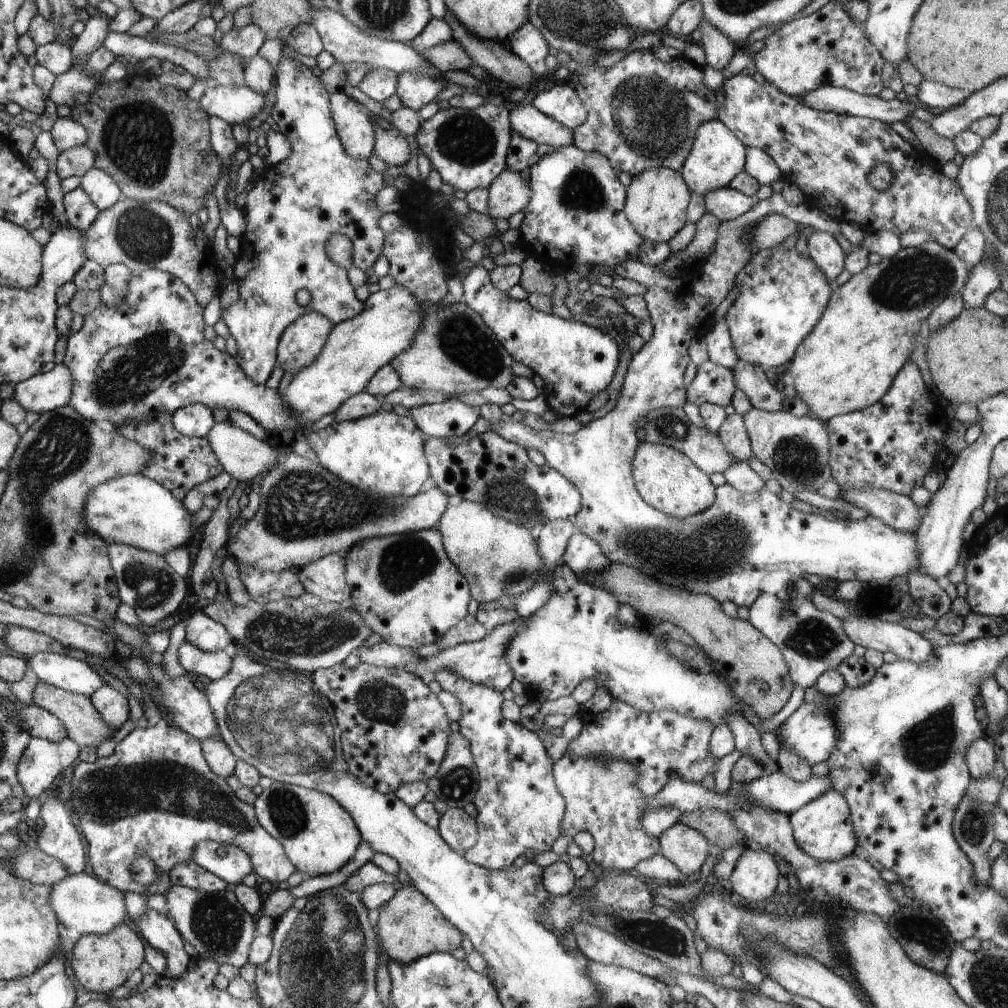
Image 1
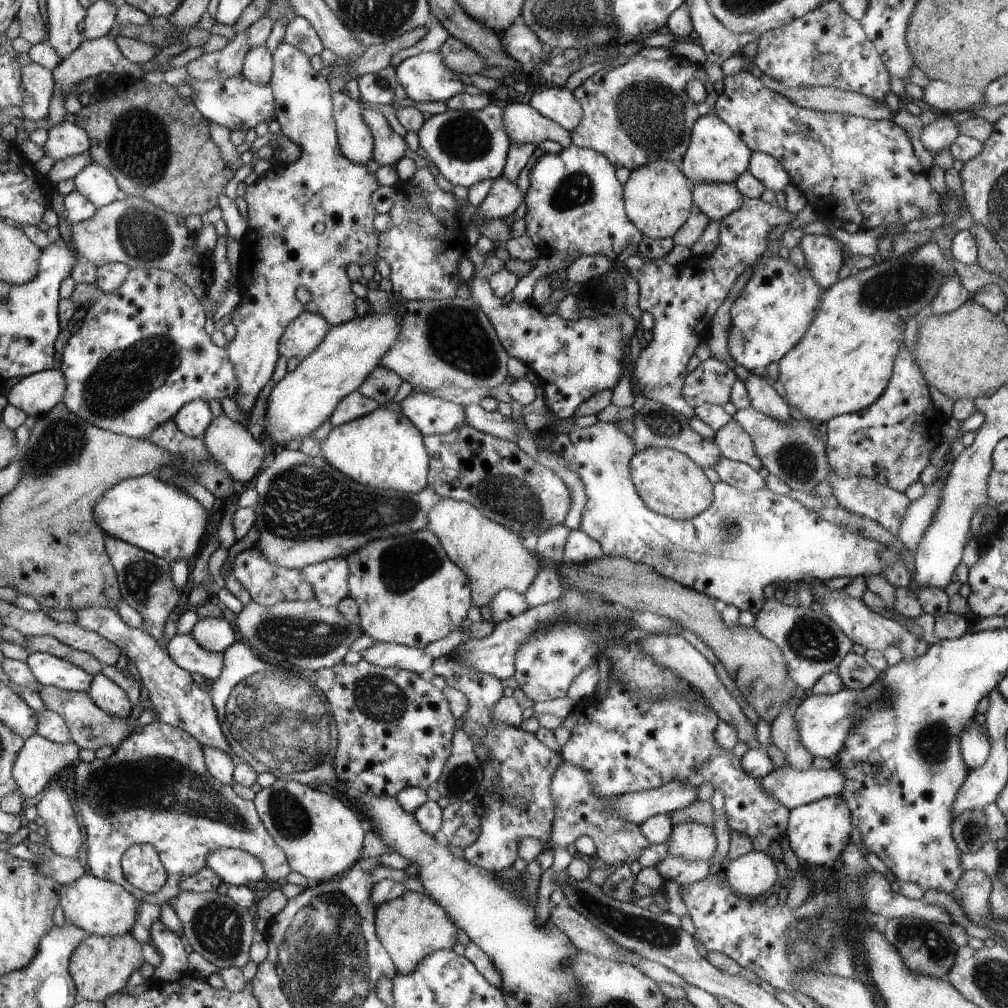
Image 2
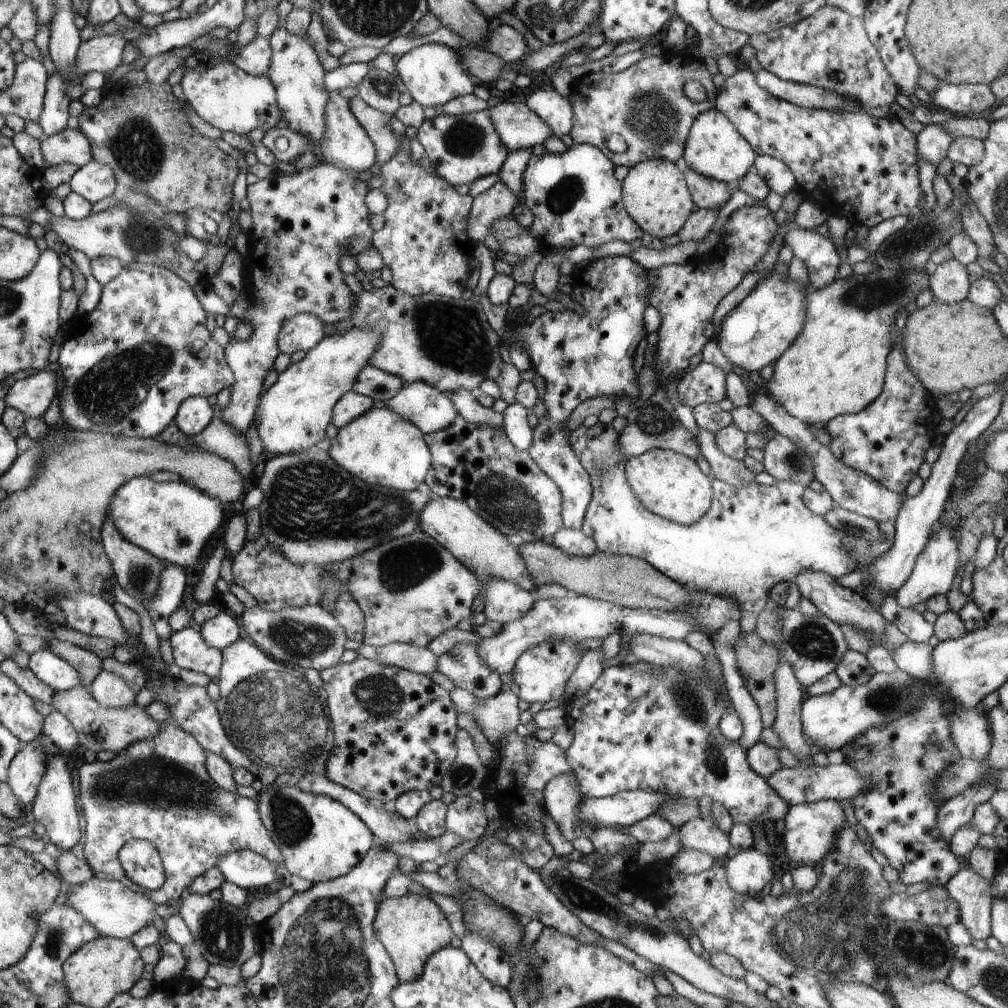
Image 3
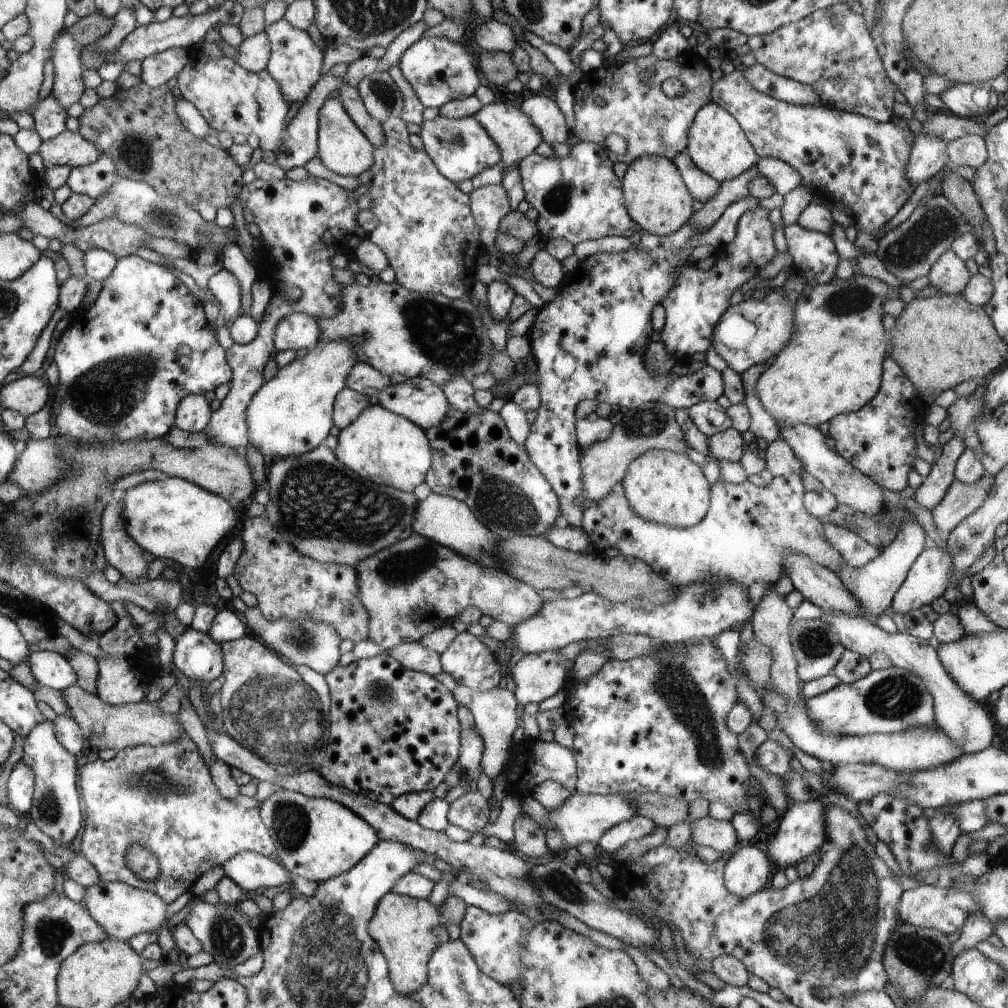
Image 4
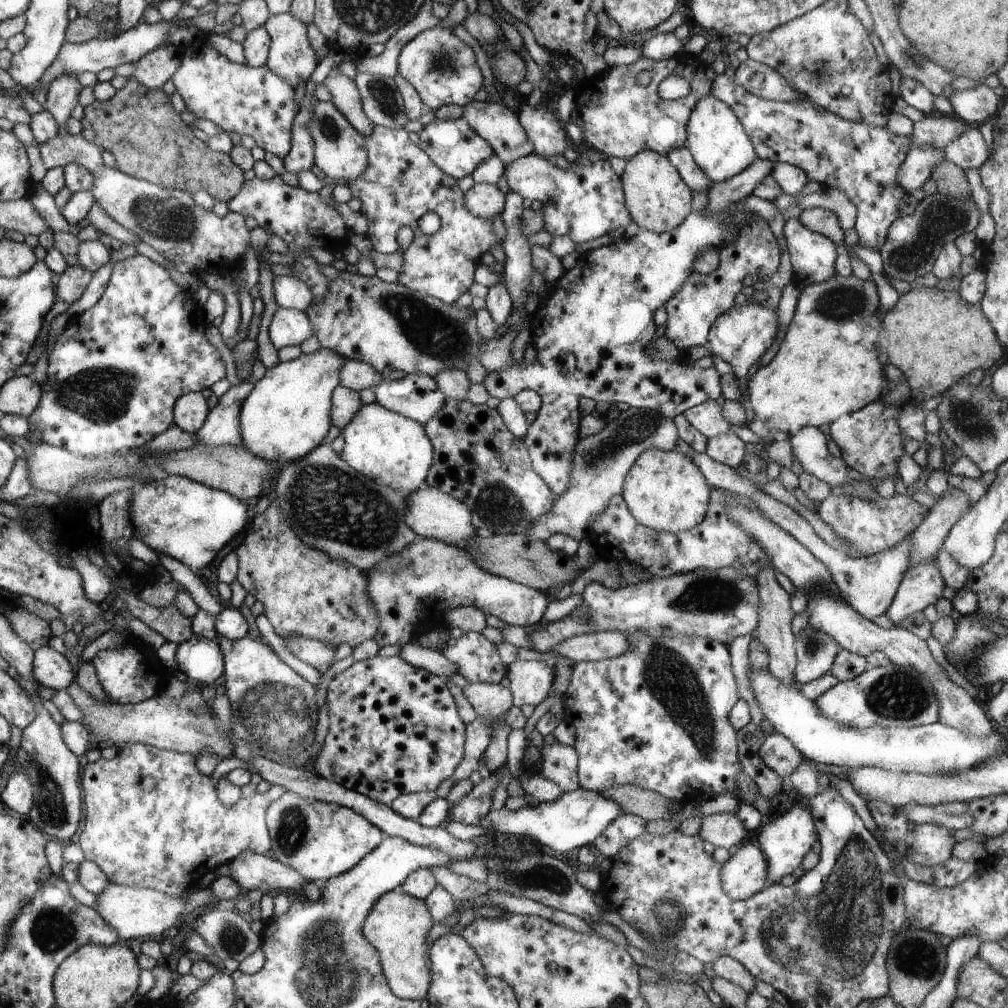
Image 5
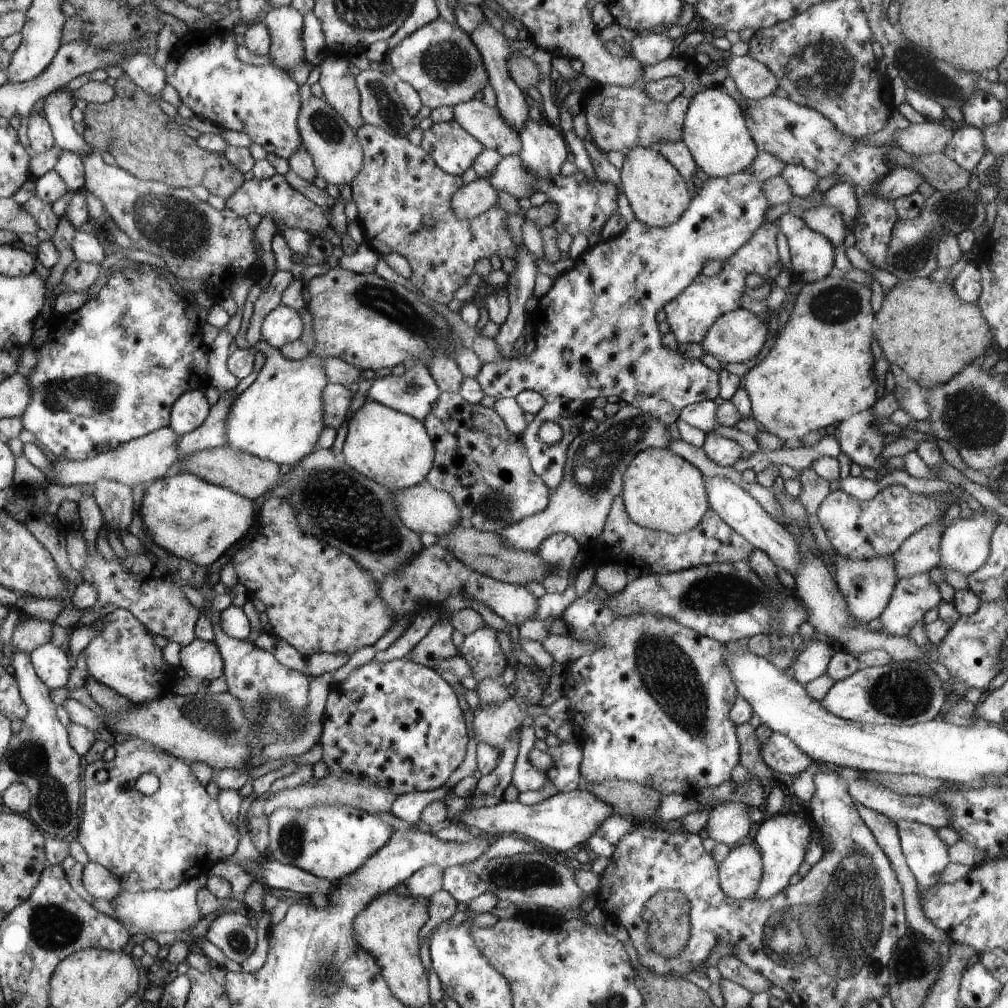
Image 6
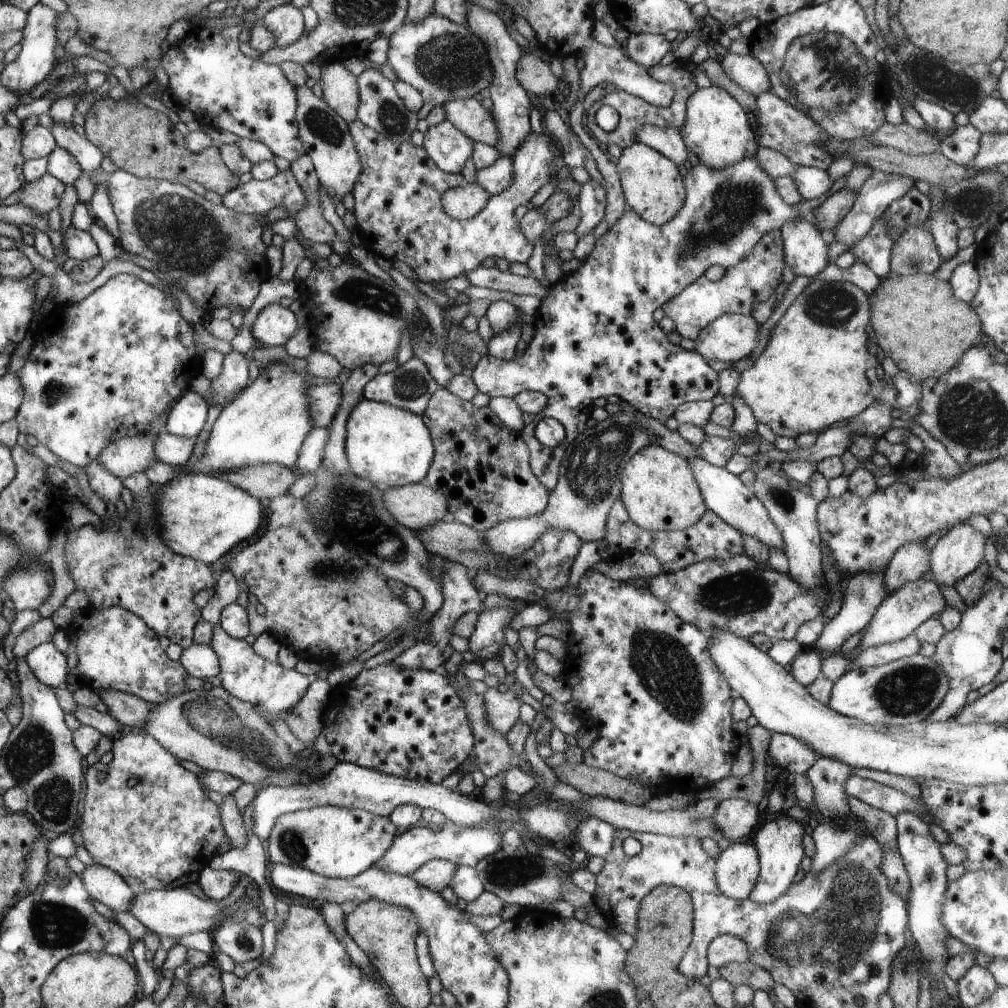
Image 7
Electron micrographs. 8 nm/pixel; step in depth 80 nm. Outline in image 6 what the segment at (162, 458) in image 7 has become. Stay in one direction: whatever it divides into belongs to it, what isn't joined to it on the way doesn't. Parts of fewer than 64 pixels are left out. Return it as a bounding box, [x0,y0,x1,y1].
[177,388,239,459]

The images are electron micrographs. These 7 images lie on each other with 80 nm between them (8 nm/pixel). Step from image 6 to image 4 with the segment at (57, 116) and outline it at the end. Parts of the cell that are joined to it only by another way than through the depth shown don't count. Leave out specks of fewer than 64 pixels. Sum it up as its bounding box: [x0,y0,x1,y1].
[52,28,86,110]

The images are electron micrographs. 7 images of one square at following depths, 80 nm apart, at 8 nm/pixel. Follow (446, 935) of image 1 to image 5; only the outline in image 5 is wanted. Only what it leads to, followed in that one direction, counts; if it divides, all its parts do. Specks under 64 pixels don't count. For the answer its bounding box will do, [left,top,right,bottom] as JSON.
[363,890,434,1000]

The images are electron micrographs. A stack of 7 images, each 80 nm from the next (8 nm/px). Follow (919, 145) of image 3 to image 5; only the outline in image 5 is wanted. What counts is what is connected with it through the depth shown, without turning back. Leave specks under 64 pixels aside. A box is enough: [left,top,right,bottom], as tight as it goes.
[896,148,945,193]

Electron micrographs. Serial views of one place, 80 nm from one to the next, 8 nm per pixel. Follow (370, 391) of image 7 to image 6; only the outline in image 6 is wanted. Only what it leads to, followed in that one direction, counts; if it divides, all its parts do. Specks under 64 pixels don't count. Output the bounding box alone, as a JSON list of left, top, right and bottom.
[368,361,442,421]

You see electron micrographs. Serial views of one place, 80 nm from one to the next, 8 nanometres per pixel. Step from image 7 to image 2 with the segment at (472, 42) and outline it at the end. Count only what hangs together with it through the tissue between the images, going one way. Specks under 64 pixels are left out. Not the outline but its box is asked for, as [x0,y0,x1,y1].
[395,51,465,102]

